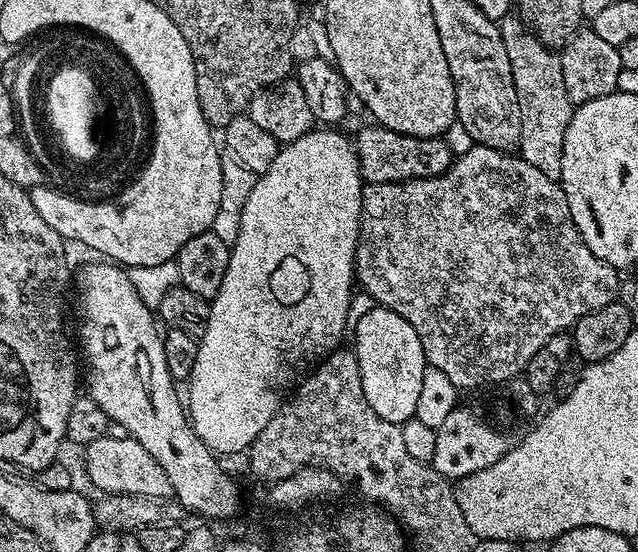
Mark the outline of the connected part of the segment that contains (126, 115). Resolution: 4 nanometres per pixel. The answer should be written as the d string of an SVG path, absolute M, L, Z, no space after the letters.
M86 22L81 24L68 24L67 26L57 27L53 31L54 38L50 38L47 42L42 42L30 55L27 56L26 70L27 74L22 78L23 90L16 94L16 117L19 127L23 131L30 130L34 126L34 122L47 122L52 129L58 134L29 134L25 135L26 146L30 150L30 155L37 160L46 171L46 177L51 183L57 184L61 189L71 193L76 198L85 198L87 202L105 202L113 199L123 188L130 185L134 181L136 175L141 171L152 145L152 115L150 112L150 97L148 96L148 88L144 88L144 84L140 80L142 70L138 70L138 66L134 66L134 58L130 58L130 54L126 54L126 50L122 50L122 46L118 46L118 42L114 42L114 38L110 38L110 34L102 34L102 30L94 30L94 26L86 26Z

